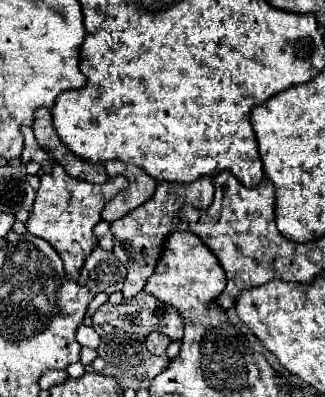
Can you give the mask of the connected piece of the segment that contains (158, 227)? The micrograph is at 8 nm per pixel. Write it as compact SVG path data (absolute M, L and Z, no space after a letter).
M201 177L195 183L159 183L155 195L127 213L125 217L111 223L111 231L115 237L113 253L115 257L127 267L127 279L123 285L125 299L133 299L137 293L143 291L147 285L149 275L153 275L153 269L157 261L161 259L161 253L165 249L167 237L177 231L177 213L183 205L193 205L197 209L207 209L213 201L213 181L209 177Z

